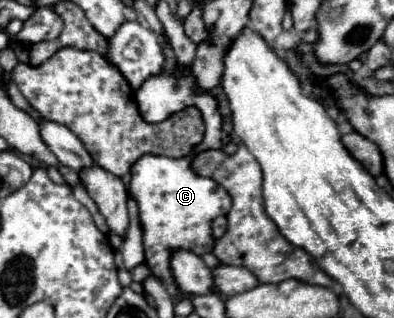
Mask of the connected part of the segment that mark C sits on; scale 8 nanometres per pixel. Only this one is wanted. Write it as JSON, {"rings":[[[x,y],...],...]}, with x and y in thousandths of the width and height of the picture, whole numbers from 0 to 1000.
{"rings":[[[388,487],[388,506],[348,506],[332,531],[327,607],[353,638],[368,821],[383,858],[419,890],[439,890],[429,852],[429,783],[480,783],[500,802],[536,789],[536,695],[556,676],[576,676],[586,657],[586,619],[576,601],[536,557],[500,550],[485,525],[485,500],[490,494],[429,500]]]}

